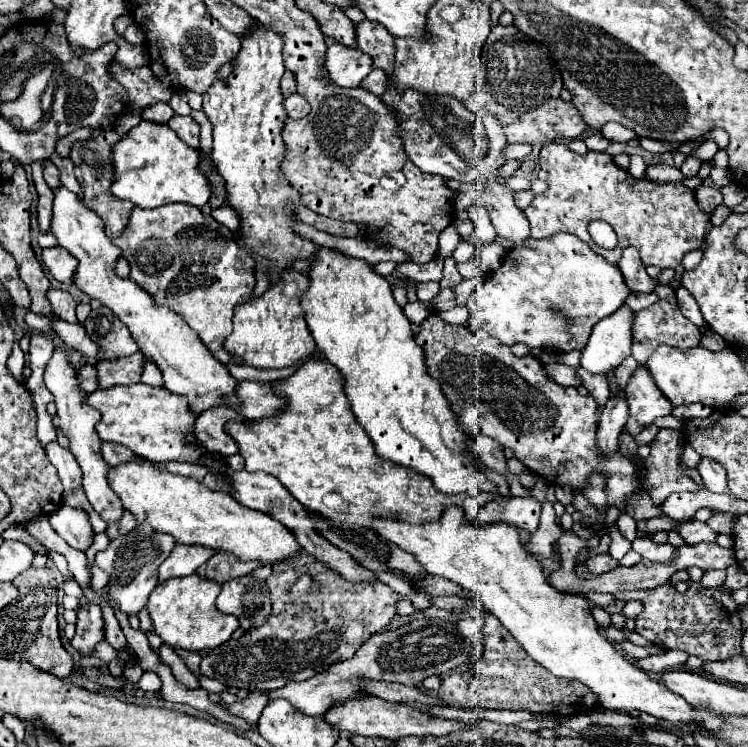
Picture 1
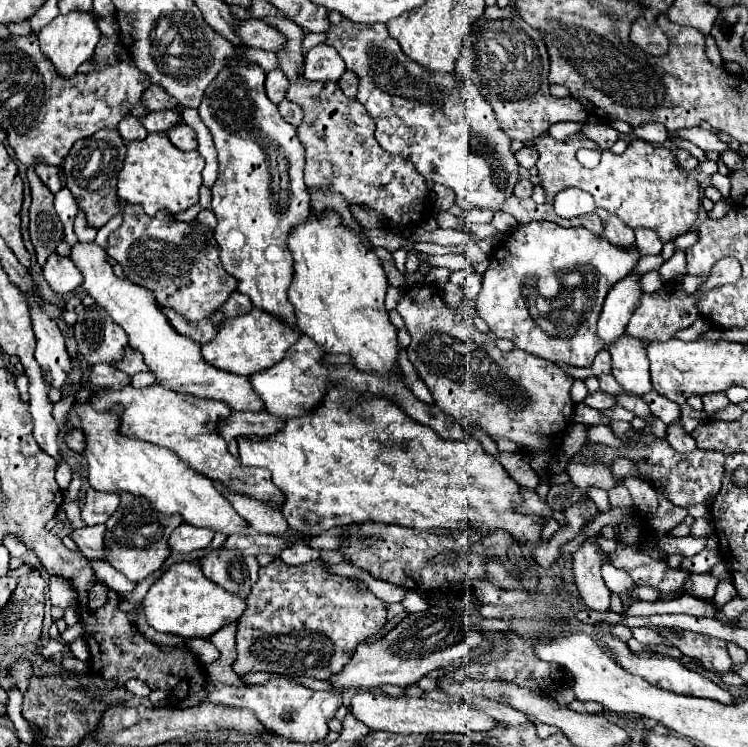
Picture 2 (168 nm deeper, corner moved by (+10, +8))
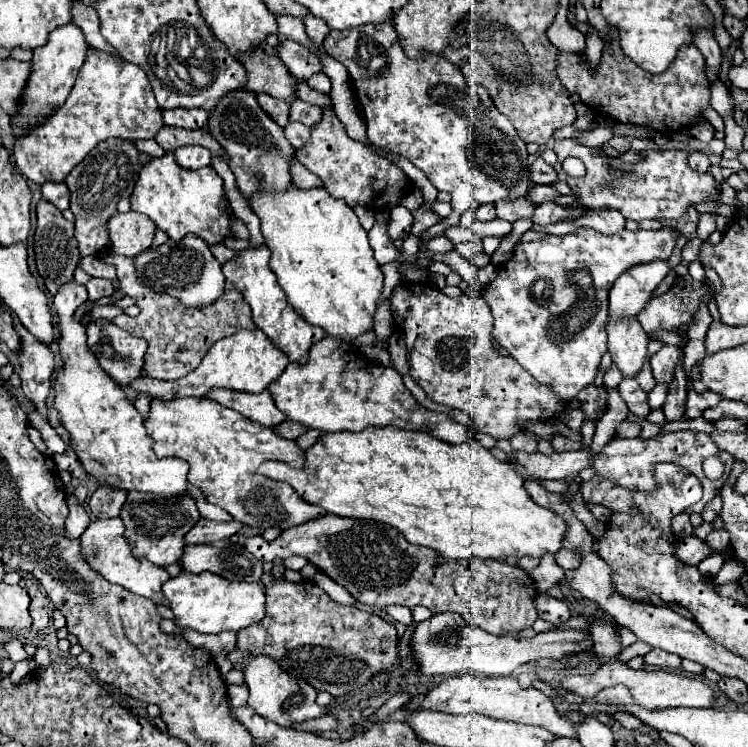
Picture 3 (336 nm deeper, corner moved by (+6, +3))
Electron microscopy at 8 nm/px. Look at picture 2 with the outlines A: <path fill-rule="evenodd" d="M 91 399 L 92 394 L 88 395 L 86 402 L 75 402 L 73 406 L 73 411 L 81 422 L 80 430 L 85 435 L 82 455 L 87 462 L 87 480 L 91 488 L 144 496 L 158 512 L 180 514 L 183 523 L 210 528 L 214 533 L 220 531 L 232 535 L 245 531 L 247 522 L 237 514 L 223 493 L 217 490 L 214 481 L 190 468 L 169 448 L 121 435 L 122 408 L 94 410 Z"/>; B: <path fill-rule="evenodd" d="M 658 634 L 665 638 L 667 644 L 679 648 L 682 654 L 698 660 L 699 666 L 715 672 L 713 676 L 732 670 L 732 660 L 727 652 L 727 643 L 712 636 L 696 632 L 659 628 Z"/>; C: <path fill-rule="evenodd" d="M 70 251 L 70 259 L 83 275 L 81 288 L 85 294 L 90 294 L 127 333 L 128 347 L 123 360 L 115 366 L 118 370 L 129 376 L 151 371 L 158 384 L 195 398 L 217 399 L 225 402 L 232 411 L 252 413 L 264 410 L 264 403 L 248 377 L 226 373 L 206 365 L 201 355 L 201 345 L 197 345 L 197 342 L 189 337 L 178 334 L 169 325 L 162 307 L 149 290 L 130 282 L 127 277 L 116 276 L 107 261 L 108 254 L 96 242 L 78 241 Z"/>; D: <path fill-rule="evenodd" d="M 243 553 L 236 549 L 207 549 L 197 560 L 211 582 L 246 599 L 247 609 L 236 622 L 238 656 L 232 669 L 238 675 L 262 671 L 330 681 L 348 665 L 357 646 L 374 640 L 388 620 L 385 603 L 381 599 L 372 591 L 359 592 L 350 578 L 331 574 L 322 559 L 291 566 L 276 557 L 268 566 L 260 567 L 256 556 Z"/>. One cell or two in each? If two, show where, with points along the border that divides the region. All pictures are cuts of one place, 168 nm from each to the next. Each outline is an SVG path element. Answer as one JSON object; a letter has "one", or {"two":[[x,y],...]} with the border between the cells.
{"A":"one","B":"one","C":{"two":[[128,347],[133,347],[142,355],[143,361],[149,370]]},"D":{"two":[[260,567],[257,570],[256,582],[248,591],[246,598]]}}

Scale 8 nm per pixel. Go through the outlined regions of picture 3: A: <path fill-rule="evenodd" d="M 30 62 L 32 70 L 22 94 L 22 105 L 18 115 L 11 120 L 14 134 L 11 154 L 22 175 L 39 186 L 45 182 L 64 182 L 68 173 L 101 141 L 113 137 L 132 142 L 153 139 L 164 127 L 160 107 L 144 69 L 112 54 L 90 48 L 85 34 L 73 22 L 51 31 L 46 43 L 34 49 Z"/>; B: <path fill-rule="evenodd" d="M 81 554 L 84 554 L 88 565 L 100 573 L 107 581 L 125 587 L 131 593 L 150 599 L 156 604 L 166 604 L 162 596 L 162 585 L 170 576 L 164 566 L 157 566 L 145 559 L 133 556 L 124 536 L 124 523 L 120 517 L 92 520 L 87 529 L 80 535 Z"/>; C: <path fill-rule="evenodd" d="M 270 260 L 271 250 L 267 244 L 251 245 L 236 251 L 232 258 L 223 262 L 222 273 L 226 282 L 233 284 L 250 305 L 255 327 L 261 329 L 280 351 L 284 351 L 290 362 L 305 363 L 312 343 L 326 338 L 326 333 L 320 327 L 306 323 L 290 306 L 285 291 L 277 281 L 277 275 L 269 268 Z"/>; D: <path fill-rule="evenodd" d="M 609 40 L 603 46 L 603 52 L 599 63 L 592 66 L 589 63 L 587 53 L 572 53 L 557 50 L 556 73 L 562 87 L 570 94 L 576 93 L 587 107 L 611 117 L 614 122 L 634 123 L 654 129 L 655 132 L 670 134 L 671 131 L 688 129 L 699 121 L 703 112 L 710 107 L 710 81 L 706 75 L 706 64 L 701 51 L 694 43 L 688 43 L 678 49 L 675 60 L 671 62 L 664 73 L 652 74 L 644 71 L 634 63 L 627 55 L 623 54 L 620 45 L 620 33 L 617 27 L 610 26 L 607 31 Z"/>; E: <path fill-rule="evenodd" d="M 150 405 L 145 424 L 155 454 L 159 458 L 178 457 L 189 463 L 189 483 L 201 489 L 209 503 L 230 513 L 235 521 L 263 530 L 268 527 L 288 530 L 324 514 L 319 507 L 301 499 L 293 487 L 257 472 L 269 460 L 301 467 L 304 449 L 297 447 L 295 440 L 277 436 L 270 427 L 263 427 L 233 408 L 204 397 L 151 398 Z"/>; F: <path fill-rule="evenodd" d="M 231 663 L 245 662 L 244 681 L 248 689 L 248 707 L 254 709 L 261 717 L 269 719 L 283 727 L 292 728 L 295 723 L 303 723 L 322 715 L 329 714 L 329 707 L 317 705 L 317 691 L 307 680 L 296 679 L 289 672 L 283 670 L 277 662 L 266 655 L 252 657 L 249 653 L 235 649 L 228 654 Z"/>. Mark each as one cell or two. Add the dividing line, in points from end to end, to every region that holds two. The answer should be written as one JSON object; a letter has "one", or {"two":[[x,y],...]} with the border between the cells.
{"A":{"two":[[89,47],[66,98],[40,123],[14,136]]},"B":"one","C":"one","D":"one","E":"one","F":"one"}

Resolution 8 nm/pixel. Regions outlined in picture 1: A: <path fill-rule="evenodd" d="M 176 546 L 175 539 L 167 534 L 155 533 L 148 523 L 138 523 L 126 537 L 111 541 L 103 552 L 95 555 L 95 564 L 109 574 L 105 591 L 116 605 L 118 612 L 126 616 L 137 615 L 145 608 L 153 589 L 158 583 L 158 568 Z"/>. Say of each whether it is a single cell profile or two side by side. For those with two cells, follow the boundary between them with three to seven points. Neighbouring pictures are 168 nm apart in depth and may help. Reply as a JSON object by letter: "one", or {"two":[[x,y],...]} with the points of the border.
{"A":"one"}

